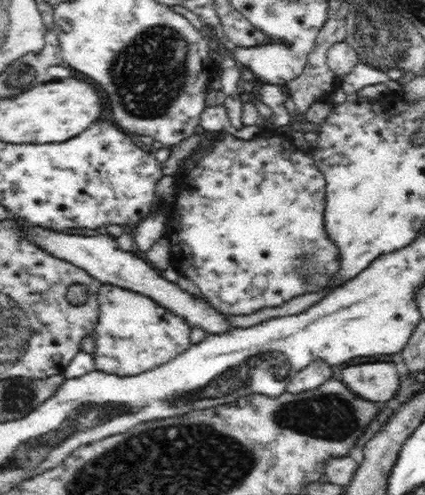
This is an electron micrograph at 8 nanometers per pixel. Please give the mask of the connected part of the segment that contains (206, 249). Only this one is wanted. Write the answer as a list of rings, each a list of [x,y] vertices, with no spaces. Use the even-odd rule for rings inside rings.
[[[227,134],[222,140],[214,143],[214,147],[206,153],[198,162],[197,166],[188,174],[184,174],[182,178],[177,180],[177,184],[189,184],[188,188],[181,188],[177,200],[175,200],[175,208],[168,216],[169,232],[173,230],[173,238],[171,241],[171,252],[175,267],[179,273],[185,277],[189,277],[201,291],[203,295],[201,299],[205,303],[216,308],[224,314],[253,314],[265,306],[281,306],[283,302],[307,294],[309,292],[321,291],[327,281],[329,281],[334,273],[340,268],[340,260],[338,260],[336,244],[328,238],[324,226],[324,211],[326,206],[326,190],[325,177],[320,169],[313,162],[313,157],[308,156],[301,150],[297,150],[295,146],[285,148],[285,138],[258,138],[258,139],[237,139],[234,135]]]

